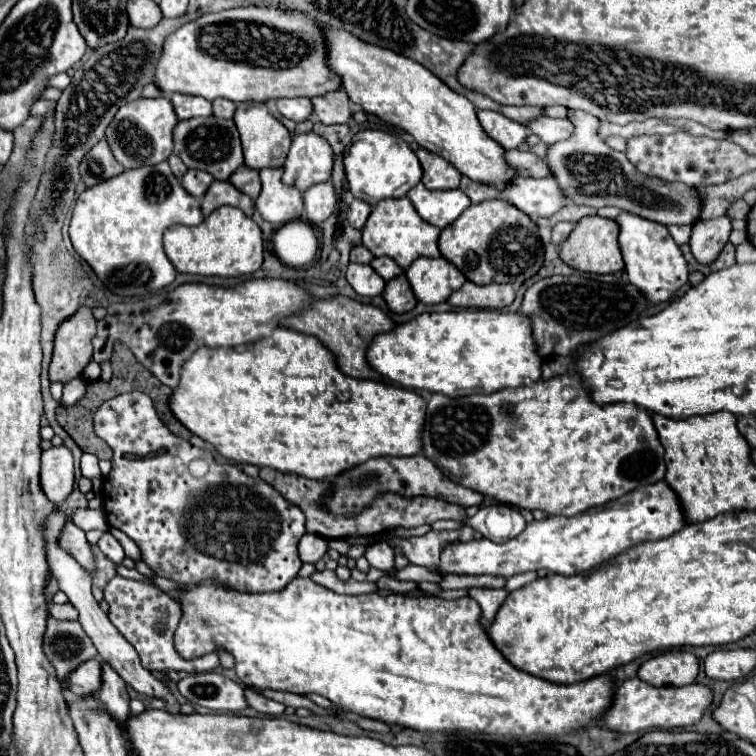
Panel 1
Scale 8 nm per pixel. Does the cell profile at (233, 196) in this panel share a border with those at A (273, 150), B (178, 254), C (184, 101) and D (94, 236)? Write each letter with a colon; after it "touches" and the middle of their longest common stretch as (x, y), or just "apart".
A: apart
B: touches (231, 206)
C: apart
D: touches (200, 209)

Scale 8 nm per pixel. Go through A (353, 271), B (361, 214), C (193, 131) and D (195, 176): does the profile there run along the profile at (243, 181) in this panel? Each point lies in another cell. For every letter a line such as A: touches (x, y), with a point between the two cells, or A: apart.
A: apart
B: apart
C: touches (235, 171)
D: apart

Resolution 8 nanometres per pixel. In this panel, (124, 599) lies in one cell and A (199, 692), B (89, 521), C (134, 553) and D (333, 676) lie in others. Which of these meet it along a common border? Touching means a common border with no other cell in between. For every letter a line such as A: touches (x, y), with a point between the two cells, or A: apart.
A: touches (200, 672)
B: apart
C: apart
D: touches (175, 631)

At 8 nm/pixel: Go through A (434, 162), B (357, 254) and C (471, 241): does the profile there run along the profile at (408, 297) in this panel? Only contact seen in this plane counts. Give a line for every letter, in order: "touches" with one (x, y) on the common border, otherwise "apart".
A: apart
B: apart
C: apart

